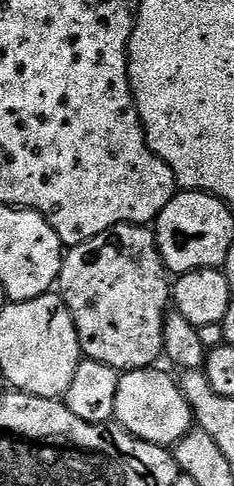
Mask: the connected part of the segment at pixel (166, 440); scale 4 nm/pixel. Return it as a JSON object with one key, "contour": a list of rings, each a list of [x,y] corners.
{"contour":[[[162,367],[133,369],[121,374],[116,387],[114,421],[141,441],[163,447],[177,446],[195,424],[194,412],[182,397],[182,386],[162,370]]]}

